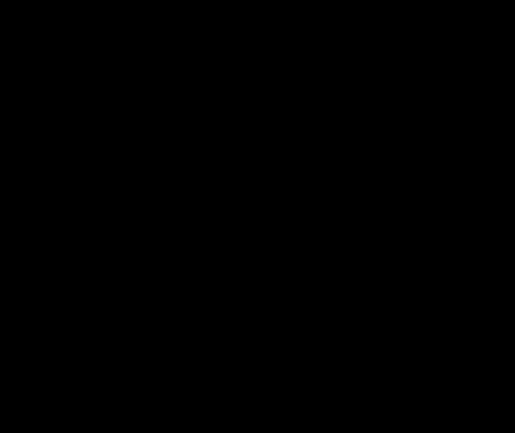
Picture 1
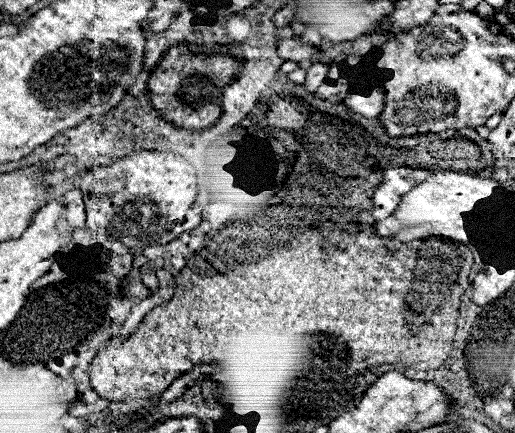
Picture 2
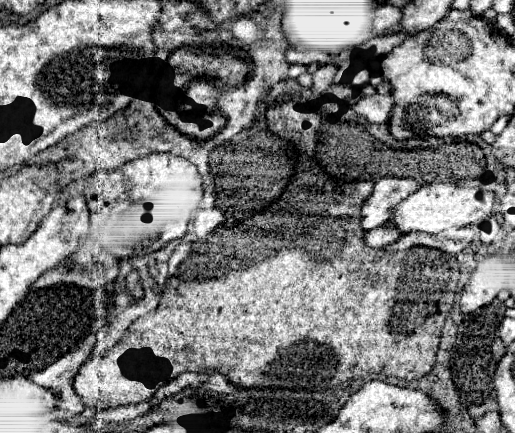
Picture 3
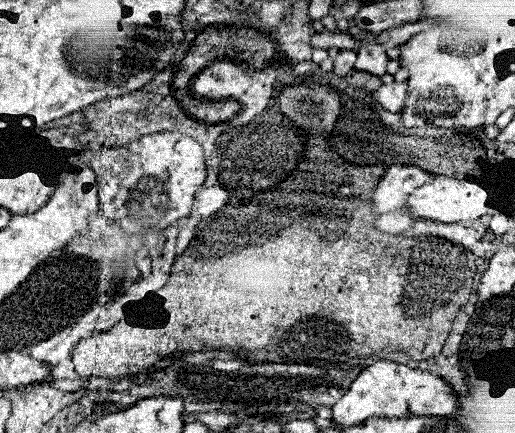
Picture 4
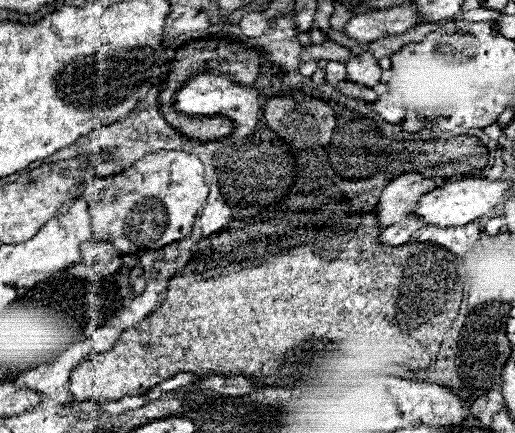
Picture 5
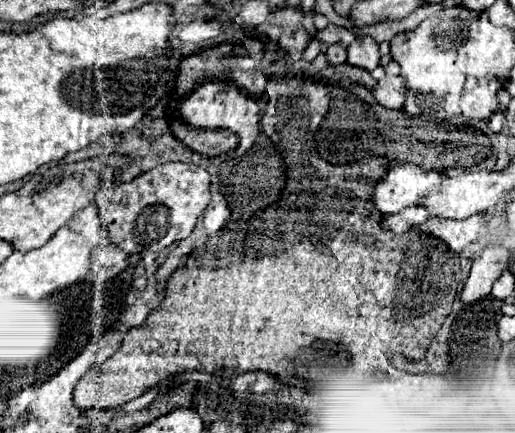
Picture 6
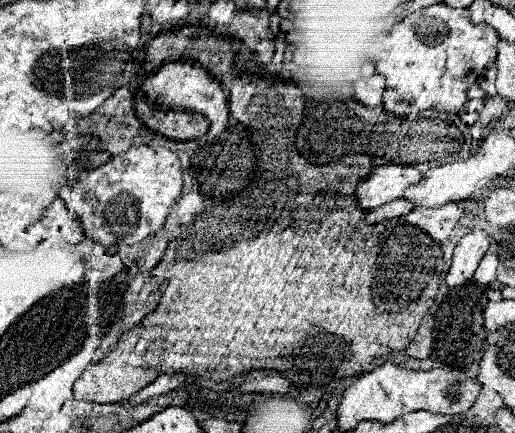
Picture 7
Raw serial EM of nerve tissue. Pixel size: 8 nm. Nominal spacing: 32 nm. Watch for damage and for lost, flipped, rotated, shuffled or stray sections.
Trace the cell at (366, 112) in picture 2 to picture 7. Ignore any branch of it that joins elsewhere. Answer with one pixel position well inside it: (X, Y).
(368, 91)

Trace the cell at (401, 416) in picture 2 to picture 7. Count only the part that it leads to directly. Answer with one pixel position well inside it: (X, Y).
(388, 393)

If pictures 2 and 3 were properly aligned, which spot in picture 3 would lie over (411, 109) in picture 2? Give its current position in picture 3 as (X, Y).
(414, 116)

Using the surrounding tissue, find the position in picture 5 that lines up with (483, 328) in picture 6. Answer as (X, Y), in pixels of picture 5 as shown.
(494, 328)

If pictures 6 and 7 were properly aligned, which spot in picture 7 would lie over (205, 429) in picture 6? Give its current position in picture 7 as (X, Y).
(198, 432)

